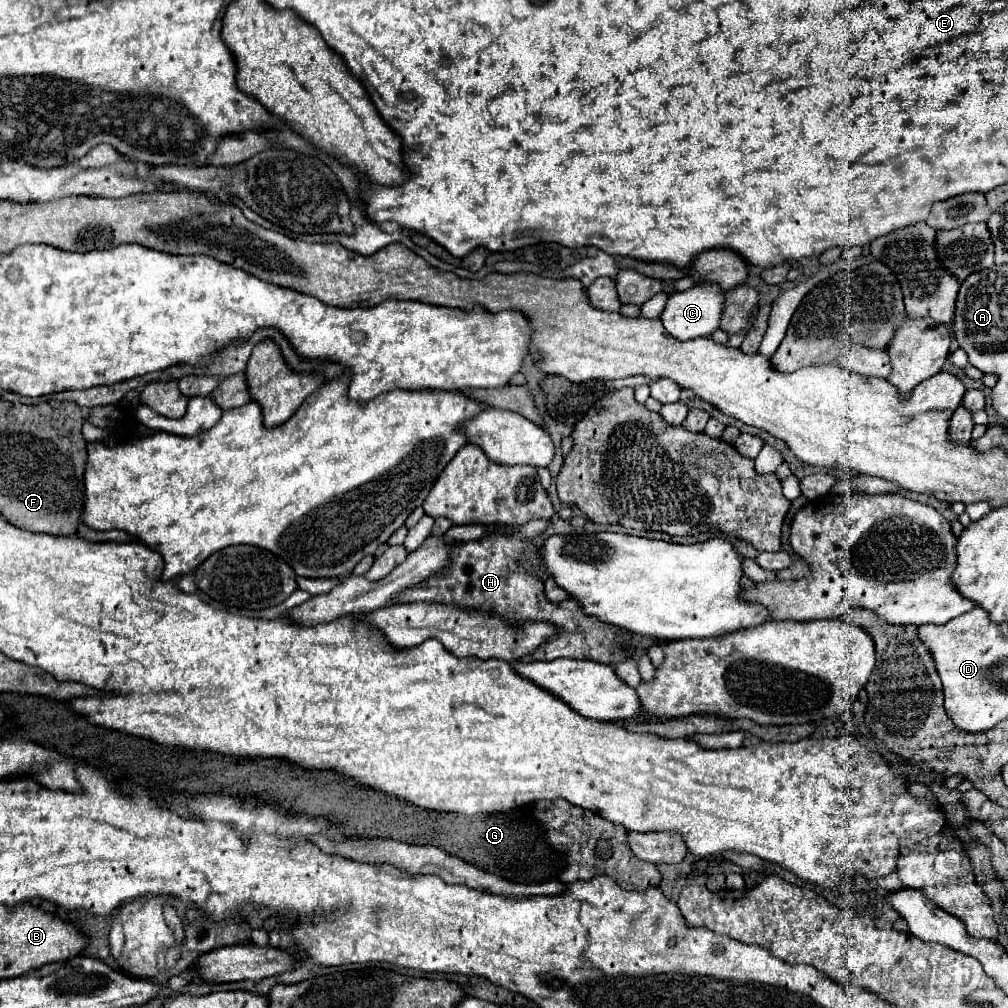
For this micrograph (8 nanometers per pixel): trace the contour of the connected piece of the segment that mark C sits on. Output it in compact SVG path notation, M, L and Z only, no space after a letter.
M697 285L681 293L671 293L667 305L661 313L661 321L667 333L679 341L689 341L695 337L709 337L719 327L719 317L723 311L723 291L715 285Z

